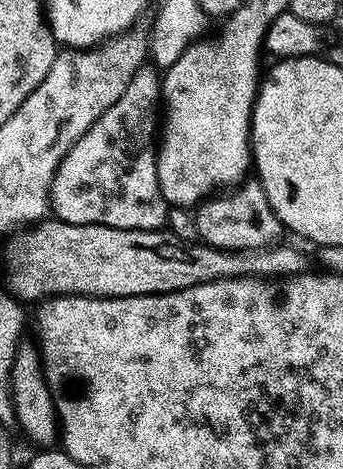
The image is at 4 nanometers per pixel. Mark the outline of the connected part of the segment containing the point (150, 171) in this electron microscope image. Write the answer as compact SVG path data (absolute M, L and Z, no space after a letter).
M151 62L143 63L133 74L120 100L106 109L63 157L55 173L53 190L56 195L75 190L79 197L75 202L75 222L87 222L87 211L95 200L102 200L111 212L105 220L108 226L126 230L160 230L166 225L170 207L160 190L156 168L158 155L155 137L161 99L160 71Z

